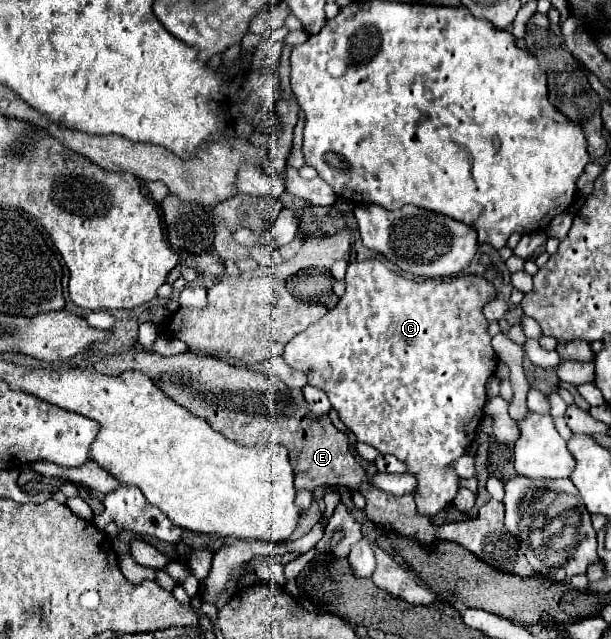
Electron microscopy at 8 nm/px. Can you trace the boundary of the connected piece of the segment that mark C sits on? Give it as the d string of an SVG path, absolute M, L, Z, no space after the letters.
M377 258L349 262L345 294L337 306L285 346L285 362L307 374L309 384L303 386L303 394L313 414L329 412L331 400L331 406L339 412L357 441L407 464L408 473L418 480L415 502L420 514L435 516L459 490L457 474L449 464L463 456L465 448L475 440L487 402L485 384L497 368L497 356L487 332L489 320L483 316L483 306L495 296L495 286L473 274L443 280L423 278L417 282L395 274Z

